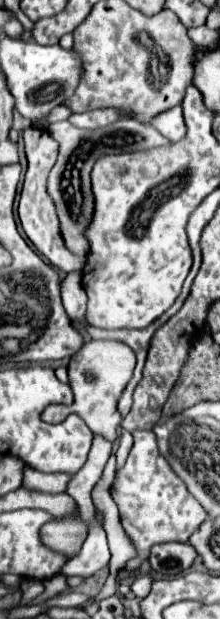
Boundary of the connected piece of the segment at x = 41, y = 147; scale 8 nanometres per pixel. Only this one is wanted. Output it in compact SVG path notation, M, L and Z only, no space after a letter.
M28 128L24 132L24 144L26 144L26 156L28 156L28 172L24 178L24 186L22 186L22 194L20 194L20 208L18 208L18 216L20 216L20 224L28 236L28 240L36 246L36 250L58 270L62 272L72 272L72 270L82 270L84 268L84 258L74 256L62 240L60 234L60 224L58 224L58 216L54 210L54 202L48 198L46 194L46 178L50 168L56 162L58 156L58 142L52 140L52 136L46 130L40 128Z

